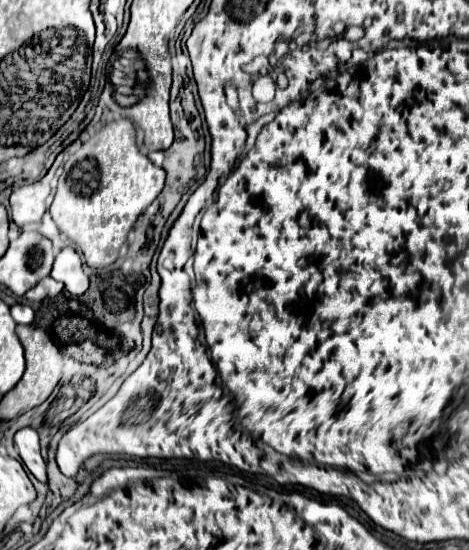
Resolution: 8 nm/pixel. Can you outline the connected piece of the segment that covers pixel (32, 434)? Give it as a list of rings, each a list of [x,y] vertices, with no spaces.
[[[22,428],[16,432],[14,442],[18,446],[20,458],[24,462],[24,466],[40,480],[46,482],[46,464],[40,456],[40,444],[38,444],[38,432],[34,428]]]

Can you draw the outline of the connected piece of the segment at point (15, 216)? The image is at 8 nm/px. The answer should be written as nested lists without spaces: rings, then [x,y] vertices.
[[[50,174],[40,182],[30,186],[20,186],[10,196],[12,220],[18,226],[26,226],[32,222],[40,222],[42,214],[46,212],[46,196],[50,194]]]

